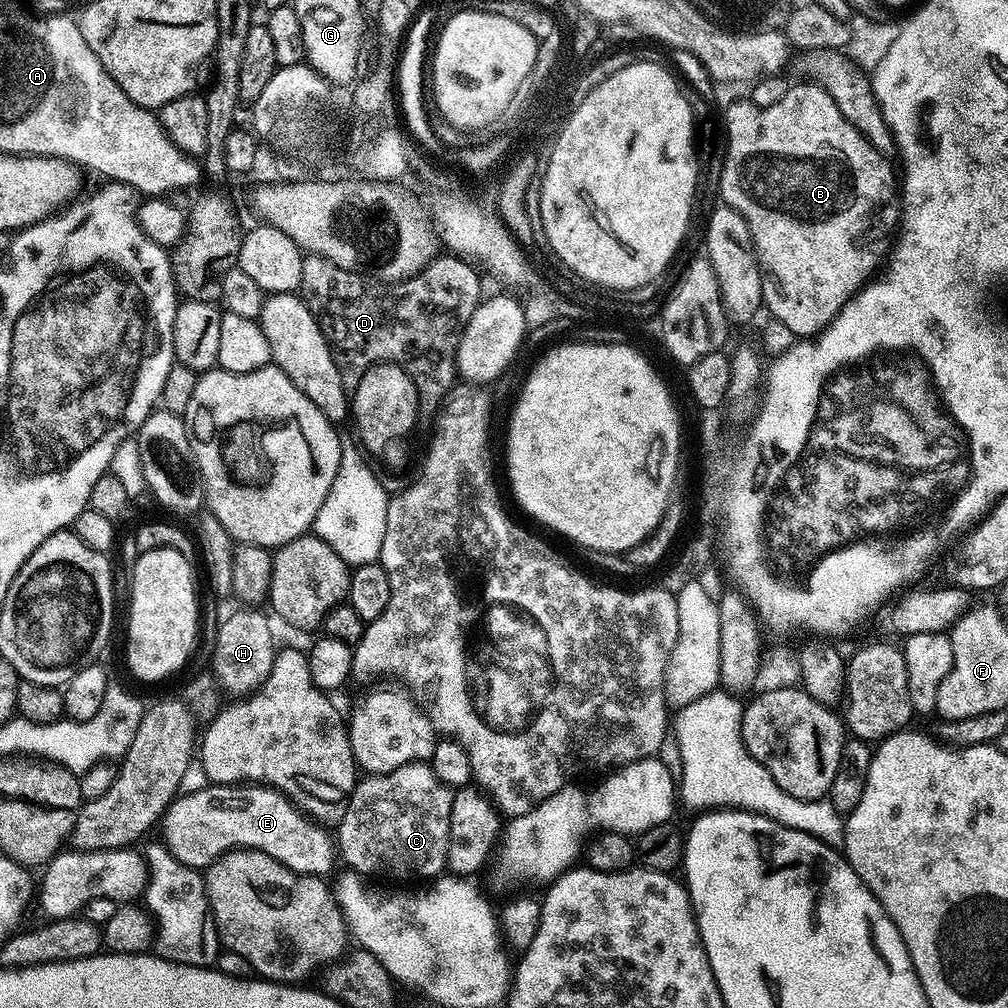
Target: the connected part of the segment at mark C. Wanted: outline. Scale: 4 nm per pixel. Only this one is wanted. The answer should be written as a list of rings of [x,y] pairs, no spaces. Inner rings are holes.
[[[431,763],[407,764],[393,772],[368,774],[357,783],[338,825],[338,852],[351,871],[365,878],[435,878],[448,868],[454,792],[434,774]]]

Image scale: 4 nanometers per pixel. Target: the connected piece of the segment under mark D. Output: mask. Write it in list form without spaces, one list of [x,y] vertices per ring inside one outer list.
[[[443,255],[437,260],[429,259],[417,276],[398,280],[395,284],[385,284],[358,272],[344,270],[342,266],[334,266],[334,262],[324,256],[304,256],[299,295],[310,314],[314,314],[322,334],[328,340],[336,365],[340,367],[344,364],[343,369],[348,368],[348,380],[352,380],[352,372],[360,372],[360,368],[397,364],[412,379],[421,409],[436,410],[447,401],[449,392],[458,380],[456,351],[474,310],[482,303],[482,295],[480,296],[481,273],[459,256]]]

